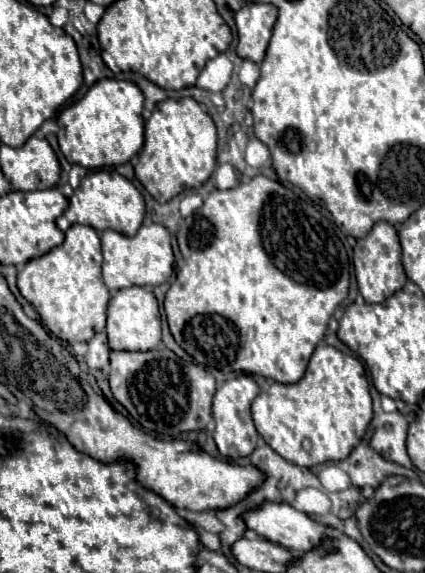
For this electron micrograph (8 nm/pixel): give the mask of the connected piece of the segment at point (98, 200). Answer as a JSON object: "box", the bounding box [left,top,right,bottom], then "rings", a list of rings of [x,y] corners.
{"box":[56,171,144,235],"rings":[[[92,171],[88,173],[80,185],[74,189],[72,197],[68,199],[70,205],[68,209],[56,219],[56,225],[66,231],[70,225],[74,223],[82,223],[82,225],[90,225],[96,231],[104,231],[104,229],[112,229],[118,231],[122,235],[136,235],[136,229],[140,229],[142,221],[144,221],[144,199],[140,195],[140,191],[120,173],[116,171]]]}

